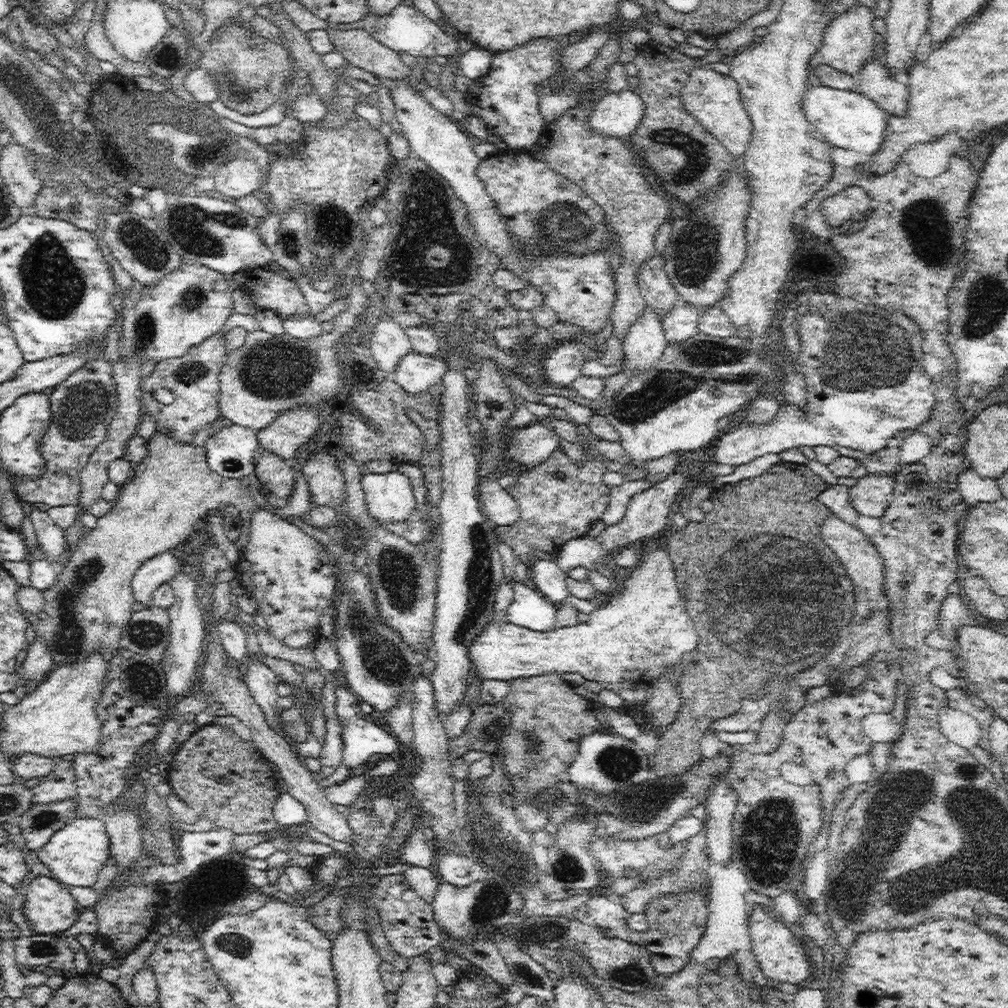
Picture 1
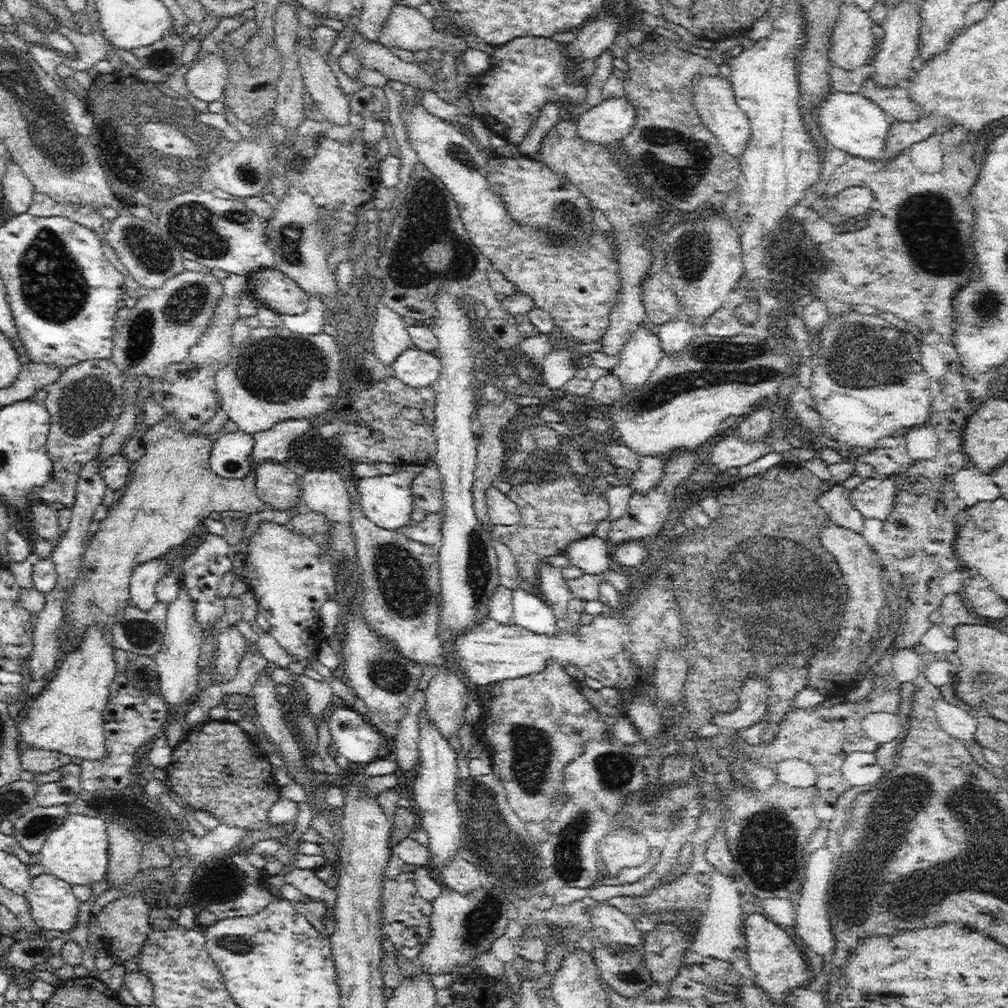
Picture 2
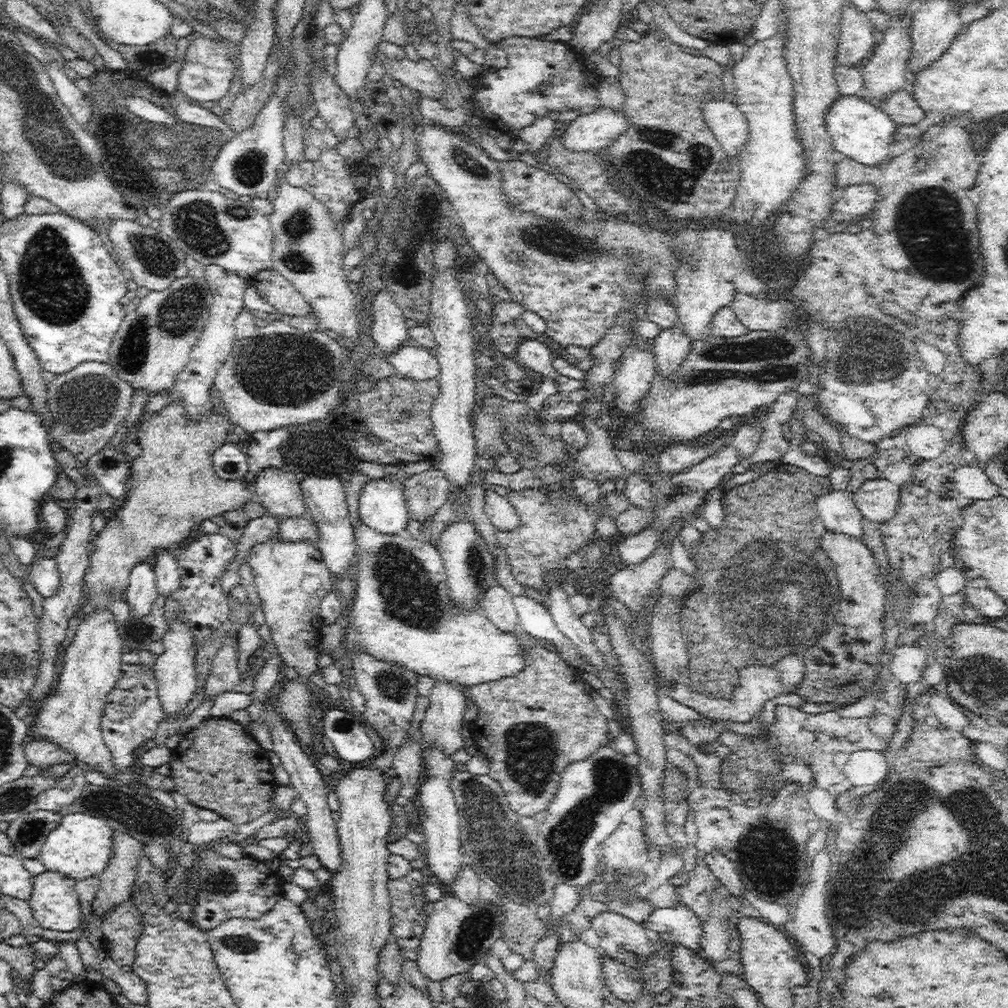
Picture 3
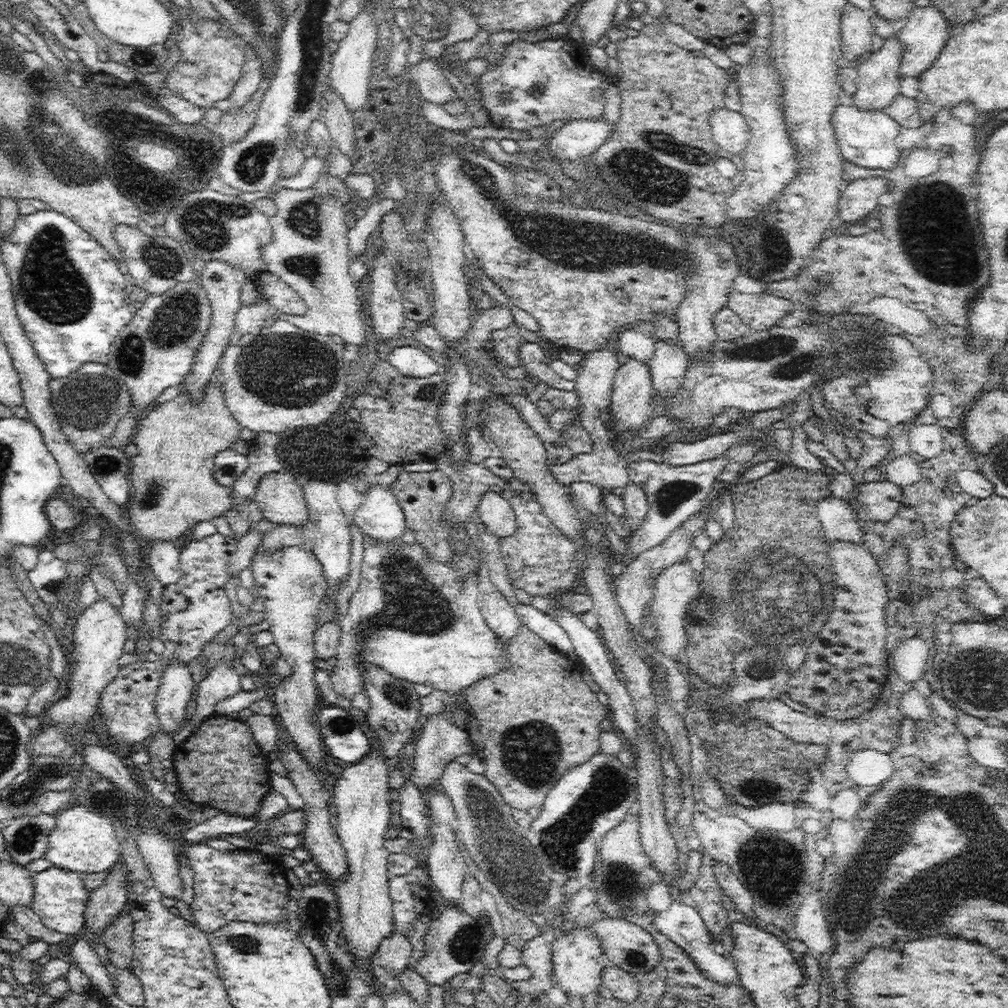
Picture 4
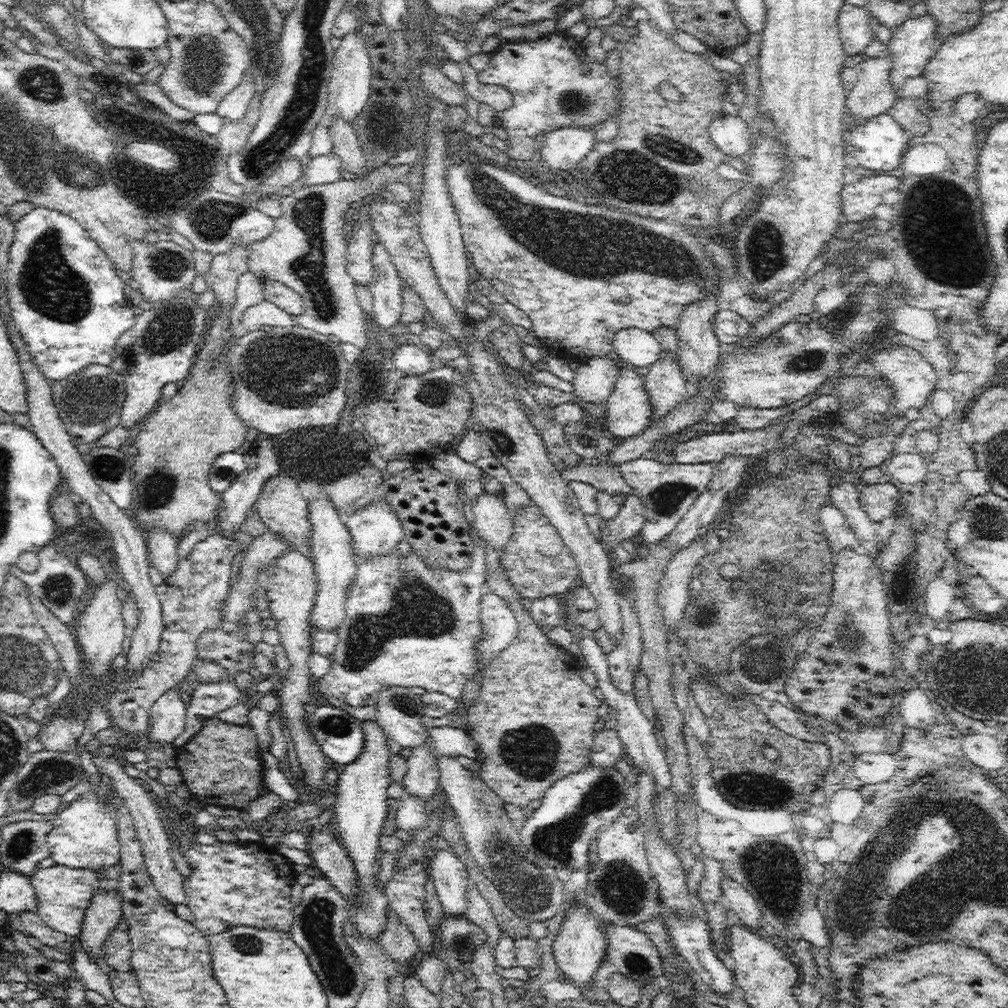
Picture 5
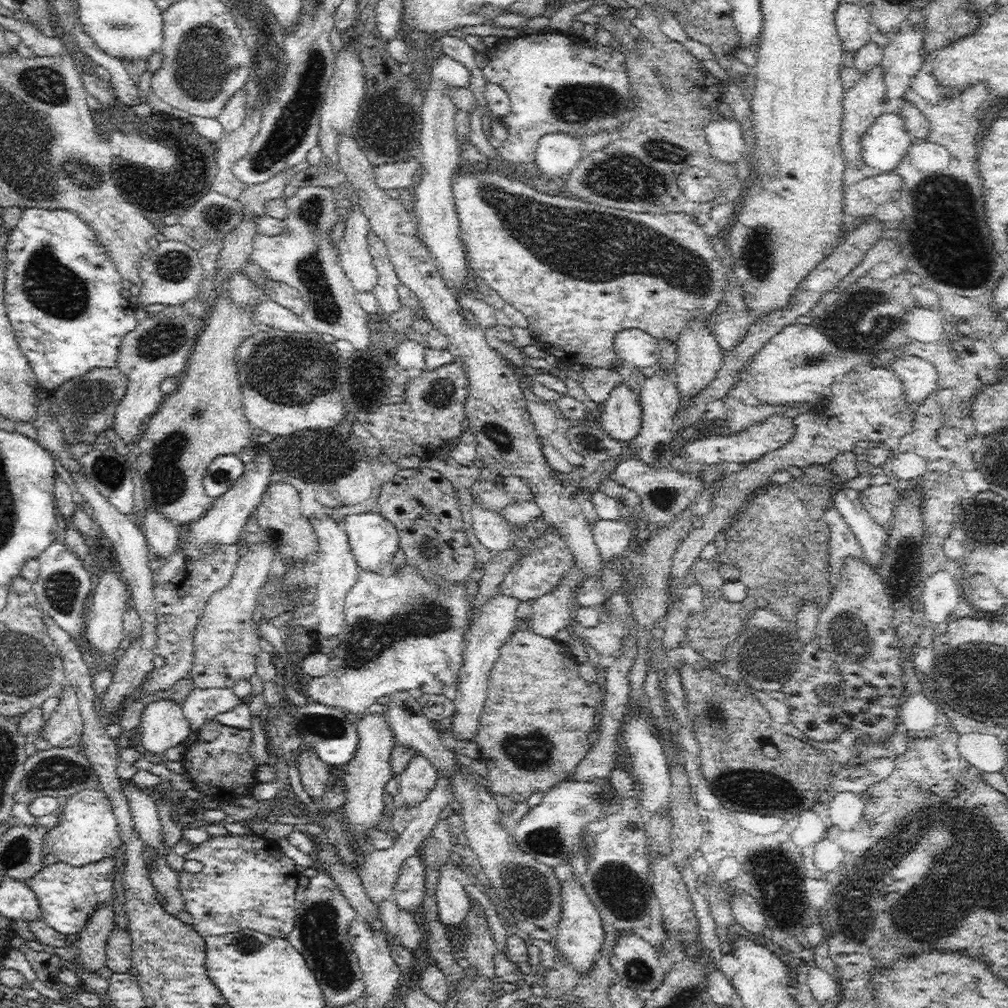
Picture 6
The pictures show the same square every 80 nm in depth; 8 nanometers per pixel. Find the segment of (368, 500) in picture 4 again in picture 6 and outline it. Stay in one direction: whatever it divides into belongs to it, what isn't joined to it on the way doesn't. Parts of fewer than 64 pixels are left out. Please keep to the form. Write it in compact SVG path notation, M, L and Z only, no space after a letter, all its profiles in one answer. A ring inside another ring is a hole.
M377 508L366 514L347 516L343 523L359 568L385 574L401 546L399 531Z

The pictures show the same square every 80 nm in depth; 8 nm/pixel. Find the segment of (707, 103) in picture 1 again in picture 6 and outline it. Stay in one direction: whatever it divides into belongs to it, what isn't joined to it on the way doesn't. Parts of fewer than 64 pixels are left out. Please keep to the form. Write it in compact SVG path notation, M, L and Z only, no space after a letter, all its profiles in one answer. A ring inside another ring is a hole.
M734 118L710 122L705 128L705 138L712 157L718 161L737 163L746 154L741 125Z

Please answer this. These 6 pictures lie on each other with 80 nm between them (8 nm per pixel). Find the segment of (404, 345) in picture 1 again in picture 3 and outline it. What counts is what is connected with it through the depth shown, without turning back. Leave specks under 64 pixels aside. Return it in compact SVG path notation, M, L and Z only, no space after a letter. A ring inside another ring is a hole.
M379 288L379 293L373 298L369 315L371 320L370 336L386 354L396 352L408 340L409 329L406 328L406 317L400 307L394 302L392 295Z

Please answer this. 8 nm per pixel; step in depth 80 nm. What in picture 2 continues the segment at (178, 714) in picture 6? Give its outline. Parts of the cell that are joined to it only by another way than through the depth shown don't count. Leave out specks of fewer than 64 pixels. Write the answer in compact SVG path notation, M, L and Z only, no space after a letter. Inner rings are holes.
M180 576L177 600L165 607L163 642L160 650L153 657L157 664L158 675L160 675L158 685L160 685L161 696L165 702L174 705L186 704L197 693L200 644L205 634L195 618L194 606L188 595L188 589L181 580Z

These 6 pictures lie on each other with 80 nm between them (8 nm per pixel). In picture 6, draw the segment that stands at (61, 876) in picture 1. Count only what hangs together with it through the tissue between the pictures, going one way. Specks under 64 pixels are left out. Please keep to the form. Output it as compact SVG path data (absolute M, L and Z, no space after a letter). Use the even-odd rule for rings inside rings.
M100 788L82 789L68 797L66 801L62 801L60 806L62 812L59 814L58 823L47 832L46 836L47 846L50 852L55 855L56 860L72 866L82 866L116 854L116 849L122 845L120 829L106 792Z

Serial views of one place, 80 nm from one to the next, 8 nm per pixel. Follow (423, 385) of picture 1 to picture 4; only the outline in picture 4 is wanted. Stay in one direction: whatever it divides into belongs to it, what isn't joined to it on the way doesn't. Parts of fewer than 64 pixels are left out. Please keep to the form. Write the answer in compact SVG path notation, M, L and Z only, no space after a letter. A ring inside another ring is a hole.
M409 345L396 347L389 354L389 363L402 375L411 377L426 377L441 370L428 353Z

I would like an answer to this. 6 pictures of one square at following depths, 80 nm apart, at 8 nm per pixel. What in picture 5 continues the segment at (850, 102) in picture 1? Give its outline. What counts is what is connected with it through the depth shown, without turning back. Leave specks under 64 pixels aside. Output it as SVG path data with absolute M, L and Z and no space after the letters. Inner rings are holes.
M887 112L869 118L865 123L856 126L849 133L846 131L850 136L848 140L845 140L846 154L853 156L860 162L862 171L875 173L881 173L884 170L886 172L893 171L901 164L902 157L908 148L905 131L898 125L898 121L895 121L894 117Z

